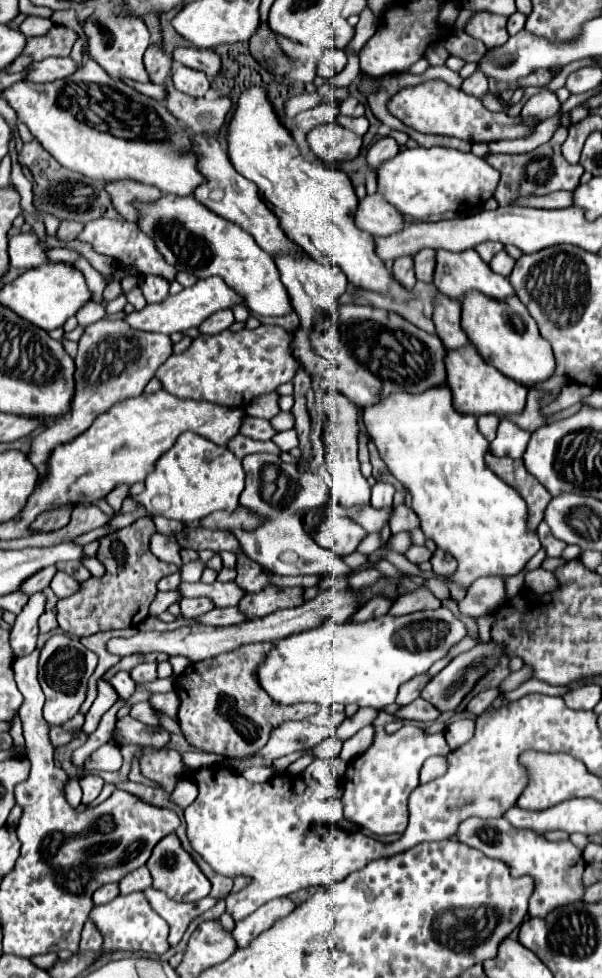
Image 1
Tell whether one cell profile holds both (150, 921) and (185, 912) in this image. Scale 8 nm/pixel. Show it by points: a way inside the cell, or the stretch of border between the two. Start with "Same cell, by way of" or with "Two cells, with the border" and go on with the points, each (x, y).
Two cells, with the border (143, 892), (144, 896), (148, 899), (151, 909), (154, 910), (156, 914), (159, 914), (169, 924), (168, 942), (170, 943), (170, 946), (172, 948)

